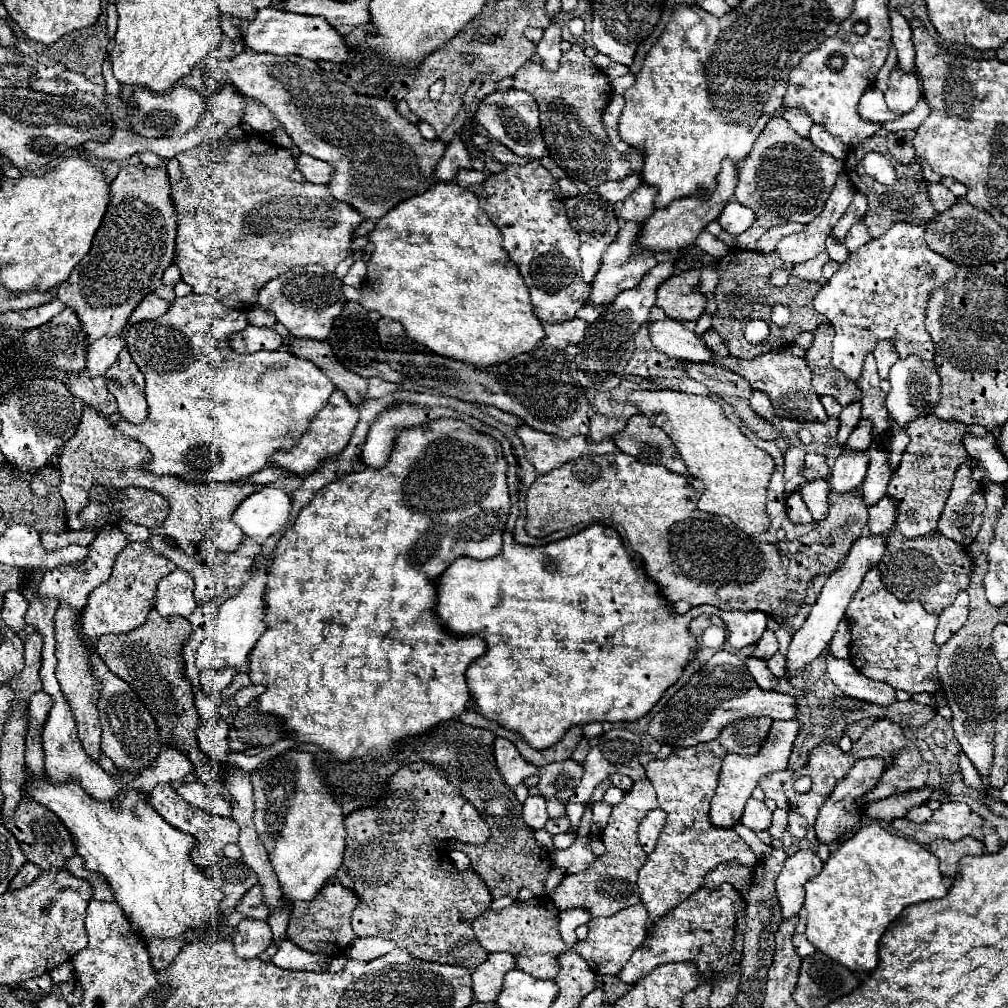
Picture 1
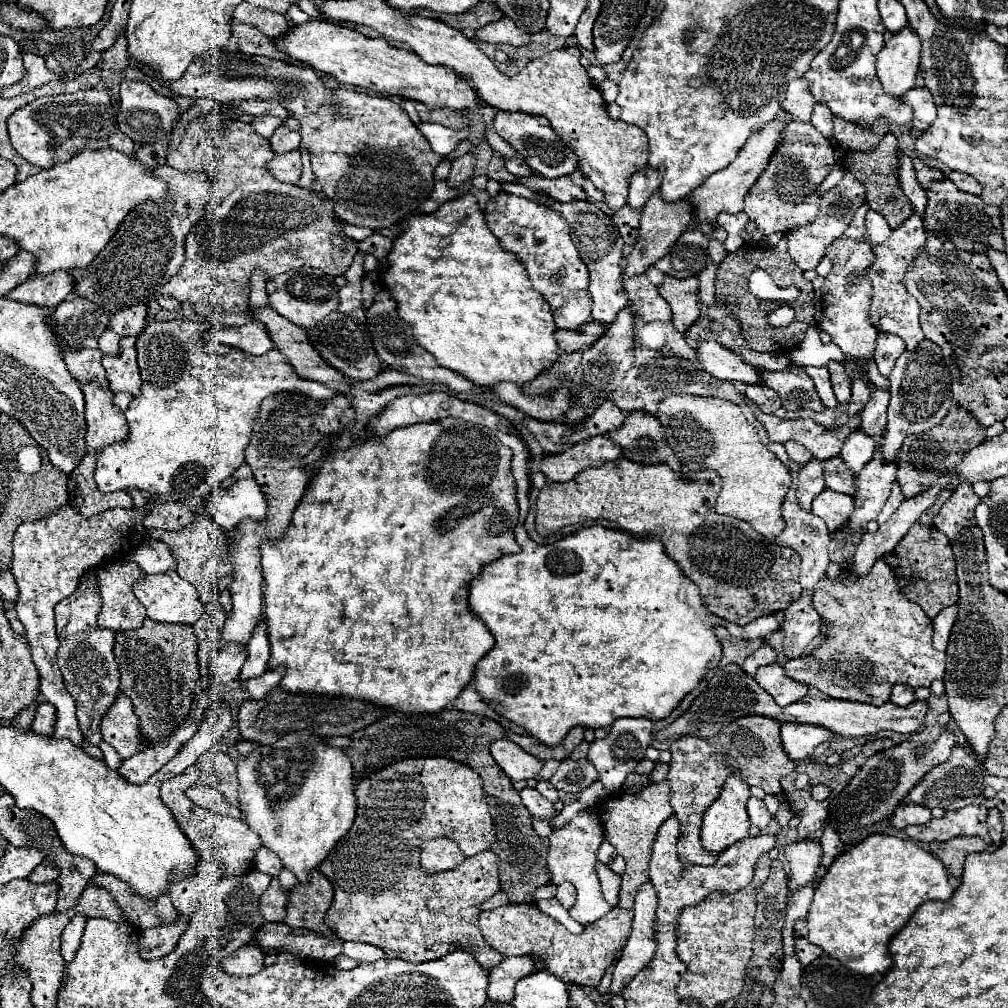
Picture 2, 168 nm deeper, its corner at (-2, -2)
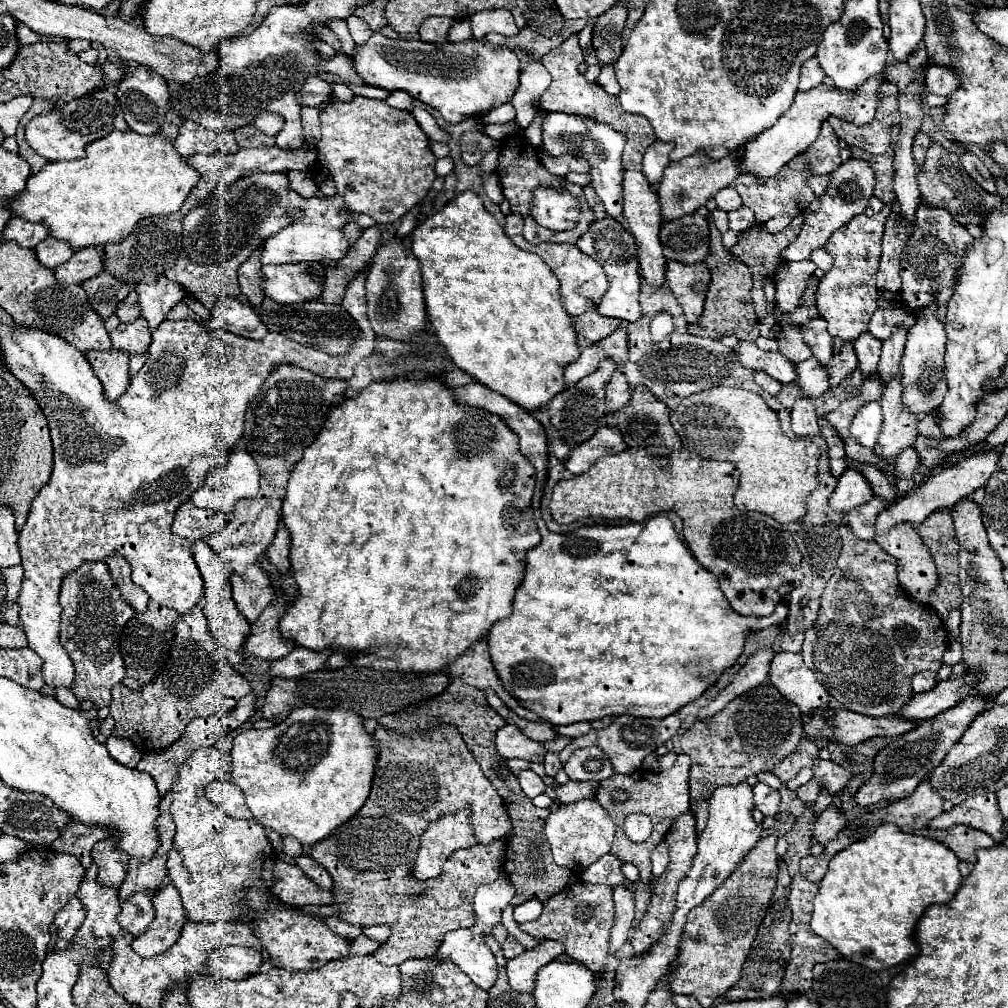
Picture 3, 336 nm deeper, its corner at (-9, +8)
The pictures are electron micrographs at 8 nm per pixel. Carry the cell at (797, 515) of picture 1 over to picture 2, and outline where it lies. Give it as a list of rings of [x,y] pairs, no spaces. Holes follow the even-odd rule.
[[[811,460],[799,472],[799,482],[797,482],[797,504],[799,504],[799,508],[809,512],[811,510],[811,500],[821,490],[825,490],[823,466],[821,466],[819,460]]]

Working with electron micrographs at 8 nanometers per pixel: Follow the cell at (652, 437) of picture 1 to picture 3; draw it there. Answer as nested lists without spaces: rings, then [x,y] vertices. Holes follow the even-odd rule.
[[[636,386],[632,388],[632,400],[628,402],[628,406],[624,406],[624,410],[616,410],[614,414],[606,414],[606,424],[612,428],[618,428],[624,436],[624,442],[628,446],[670,446],[670,448],[682,448],[682,442],[676,434],[676,430],[670,424],[670,410],[664,402],[660,402],[658,398],[654,398],[654,394],[650,390],[646,390],[646,386]]]

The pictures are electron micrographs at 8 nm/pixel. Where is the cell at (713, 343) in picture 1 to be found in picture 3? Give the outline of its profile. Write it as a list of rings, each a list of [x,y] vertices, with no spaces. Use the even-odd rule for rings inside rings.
[[[708,214],[708,226],[710,226],[710,254],[704,258],[704,262],[712,272],[712,282],[706,294],[704,312],[698,318],[698,322],[688,324],[688,332],[694,336],[712,338],[712,340],[720,340],[722,336],[734,334],[746,342],[754,342],[758,338],[758,316],[754,312],[754,304],[750,298],[752,274],[748,266],[738,258],[734,258],[732,252],[722,244],[722,234],[714,226],[710,214]]]

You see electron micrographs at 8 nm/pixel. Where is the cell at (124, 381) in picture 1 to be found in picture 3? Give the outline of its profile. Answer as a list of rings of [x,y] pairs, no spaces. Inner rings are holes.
[[[140,316],[130,324],[120,324],[114,332],[110,332],[110,340],[114,348],[120,348],[124,352],[132,354],[142,354],[148,350],[152,338],[146,320]]]

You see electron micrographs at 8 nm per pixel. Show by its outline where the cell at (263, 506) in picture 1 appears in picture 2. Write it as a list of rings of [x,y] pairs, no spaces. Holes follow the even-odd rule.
[[[245,478],[221,492],[211,494],[205,508],[223,530],[235,532],[235,528],[245,520],[261,522],[267,516],[269,504],[255,478]]]

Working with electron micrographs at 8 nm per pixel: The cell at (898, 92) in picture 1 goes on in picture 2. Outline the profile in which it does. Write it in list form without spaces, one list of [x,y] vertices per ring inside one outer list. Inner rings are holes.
[[[911,28],[897,32],[877,56],[877,74],[887,94],[901,98],[915,88],[919,72],[919,36]]]

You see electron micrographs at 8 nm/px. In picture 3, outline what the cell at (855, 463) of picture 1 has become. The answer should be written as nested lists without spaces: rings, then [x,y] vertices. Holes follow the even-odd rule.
[[[874,400],[874,402],[866,402],[866,406],[862,406],[858,414],[854,414],[850,432],[856,438],[856,442],[860,442],[866,448],[872,448],[878,440],[880,426],[882,426],[882,408]]]

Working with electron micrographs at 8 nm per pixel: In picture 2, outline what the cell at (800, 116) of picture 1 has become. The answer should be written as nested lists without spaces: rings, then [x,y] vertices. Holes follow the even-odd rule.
[[[805,78],[793,80],[793,82],[789,84],[789,88],[787,88],[785,100],[781,102],[781,108],[789,114],[791,120],[809,122],[809,120],[811,120],[813,106],[815,106],[815,100],[813,100],[813,96],[809,94],[807,80],[805,80]]]

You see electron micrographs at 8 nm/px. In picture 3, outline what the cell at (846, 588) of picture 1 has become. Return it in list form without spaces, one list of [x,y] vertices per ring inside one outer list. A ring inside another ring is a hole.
[[[986,450],[986,452],[976,452],[970,454],[966,458],[962,458],[958,462],[958,466],[952,468],[942,468],[940,472],[932,474],[932,478],[928,478],[926,482],[922,482],[916,490],[908,492],[904,498],[898,498],[896,502],[892,502],[880,516],[878,516],[878,524],[876,524],[876,532],[888,532],[894,524],[898,522],[910,522],[912,526],[922,524],[934,510],[938,508],[952,508],[956,506],[962,498],[968,498],[972,492],[976,492],[978,488],[982,488],[988,478],[992,476],[994,468],[998,466],[1000,454],[996,450]]]

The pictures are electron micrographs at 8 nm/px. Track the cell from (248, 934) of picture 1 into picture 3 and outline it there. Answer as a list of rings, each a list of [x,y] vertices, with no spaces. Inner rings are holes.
[[[220,946],[206,958],[206,970],[218,980],[244,980],[258,974],[260,966],[262,954],[242,946]]]

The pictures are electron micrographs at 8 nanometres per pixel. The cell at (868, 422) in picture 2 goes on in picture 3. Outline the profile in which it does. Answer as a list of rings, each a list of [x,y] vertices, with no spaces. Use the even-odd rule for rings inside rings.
[[[896,326],[892,336],[882,342],[878,376],[884,384],[890,382],[894,378],[894,374],[900,370],[900,358],[902,358],[902,350],[904,350],[904,344],[906,344],[906,332],[908,330],[904,326]]]

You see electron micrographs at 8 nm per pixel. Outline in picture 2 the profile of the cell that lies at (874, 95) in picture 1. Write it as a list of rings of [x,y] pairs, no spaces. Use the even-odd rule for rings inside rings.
[[[913,88],[903,96],[903,102],[913,110],[913,118],[931,124],[935,120],[935,104],[925,88]]]

